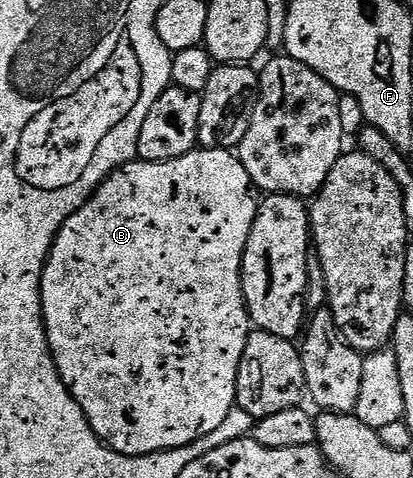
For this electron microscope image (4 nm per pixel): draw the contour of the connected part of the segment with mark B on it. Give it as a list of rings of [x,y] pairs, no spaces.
[[[197,147],[169,161],[129,161],[111,173],[108,180],[96,188],[88,202],[74,215],[70,215],[70,219],[58,231],[48,253],[48,264],[44,266],[40,284],[48,346],[64,385],[74,395],[78,407],[82,407],[90,427],[114,452],[136,457],[185,447],[217,430],[236,405],[236,380],[250,334],[250,318],[244,302],[240,268],[257,208],[257,190],[250,175],[246,175],[246,167],[242,167],[239,156],[230,149]]]

